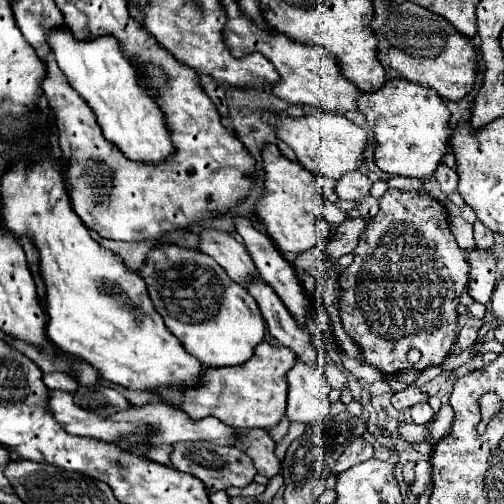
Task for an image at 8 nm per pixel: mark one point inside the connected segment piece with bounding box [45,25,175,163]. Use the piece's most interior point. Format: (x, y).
(130, 118)

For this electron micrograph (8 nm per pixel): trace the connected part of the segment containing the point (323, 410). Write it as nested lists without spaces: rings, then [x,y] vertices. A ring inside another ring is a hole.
[[[297,359],[295,367],[287,373],[287,381],[289,381],[287,417],[291,423],[311,427],[313,423],[329,417],[331,387],[321,369],[307,367]]]

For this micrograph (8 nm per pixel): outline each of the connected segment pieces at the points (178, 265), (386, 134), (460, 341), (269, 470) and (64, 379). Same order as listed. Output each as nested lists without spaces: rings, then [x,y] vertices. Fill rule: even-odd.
[[[167,245],[149,253],[139,275],[145,279],[149,297],[165,319],[167,329],[205,367],[241,365],[249,361],[253,349],[265,339],[265,321],[259,305],[245,287],[229,279],[213,257]]]
[[[389,79],[381,89],[363,93],[357,105],[375,133],[375,163],[381,171],[389,175],[427,179],[449,153],[449,137],[453,135],[449,125],[451,113],[445,101],[437,97],[435,89],[413,85],[405,79]]]
[[[469,317],[467,319],[467,323],[463,325],[463,329],[459,331],[459,337],[457,337],[457,343],[455,343],[455,347],[461,351],[461,349],[467,349],[467,347],[471,347],[473,343],[475,343],[475,339],[477,339],[477,331],[479,331],[479,327],[483,325],[483,321],[481,319],[475,319],[475,317]]]
[[[265,429],[245,431],[245,437],[239,447],[245,449],[245,453],[253,459],[257,473],[265,475],[267,479],[275,477],[281,471],[281,461],[275,455],[275,443]]]
[[[55,371],[55,373],[45,373],[43,375],[43,383],[49,387],[49,389],[67,389],[67,391],[71,391],[71,393],[75,393],[77,391],[77,381],[69,375],[69,373],[59,373],[59,371]]]

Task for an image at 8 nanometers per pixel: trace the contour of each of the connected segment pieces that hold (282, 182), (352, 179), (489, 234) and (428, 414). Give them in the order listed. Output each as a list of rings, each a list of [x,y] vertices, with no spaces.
[[[269,143],[263,149],[263,169],[265,169],[265,193],[259,199],[257,213],[265,233],[277,243],[285,253],[301,255],[313,247],[325,245],[333,239],[331,225],[317,215],[317,209],[323,205],[321,191],[313,185],[313,175],[299,165],[299,161],[289,161],[277,145]]]
[[[353,171],[353,173],[345,173],[345,177],[341,177],[335,185],[335,193],[339,199],[351,199],[351,201],[359,201],[363,197],[369,195],[371,189],[371,181],[367,175],[363,175],[361,171]]]
[[[475,221],[473,229],[475,229],[475,243],[477,243],[477,247],[479,247],[481,251],[489,251],[489,249],[495,245],[493,231],[487,229],[481,221]]]
[[[427,401],[425,403],[419,403],[419,405],[413,405],[411,407],[411,417],[413,417],[415,423],[423,425],[423,423],[427,423],[433,417],[433,409],[429,407]]]

